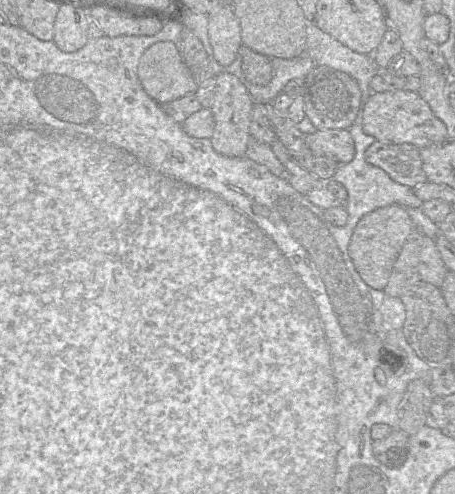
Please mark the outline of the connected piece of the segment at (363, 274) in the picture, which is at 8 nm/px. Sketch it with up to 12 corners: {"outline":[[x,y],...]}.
{"outline":[[407,208],[364,215],[349,253],[362,280],[384,290],[415,227]]}

